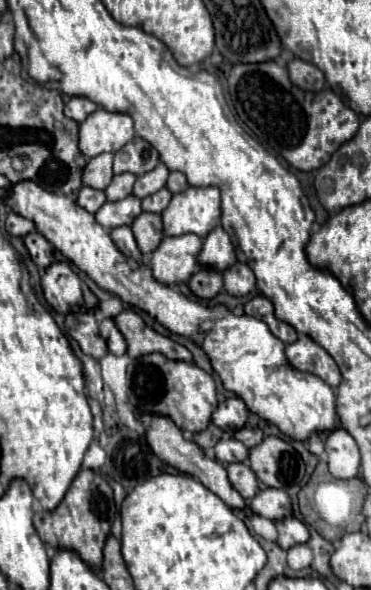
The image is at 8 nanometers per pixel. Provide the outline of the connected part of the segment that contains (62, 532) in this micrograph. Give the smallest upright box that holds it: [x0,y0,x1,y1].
[34,469,116,569]

